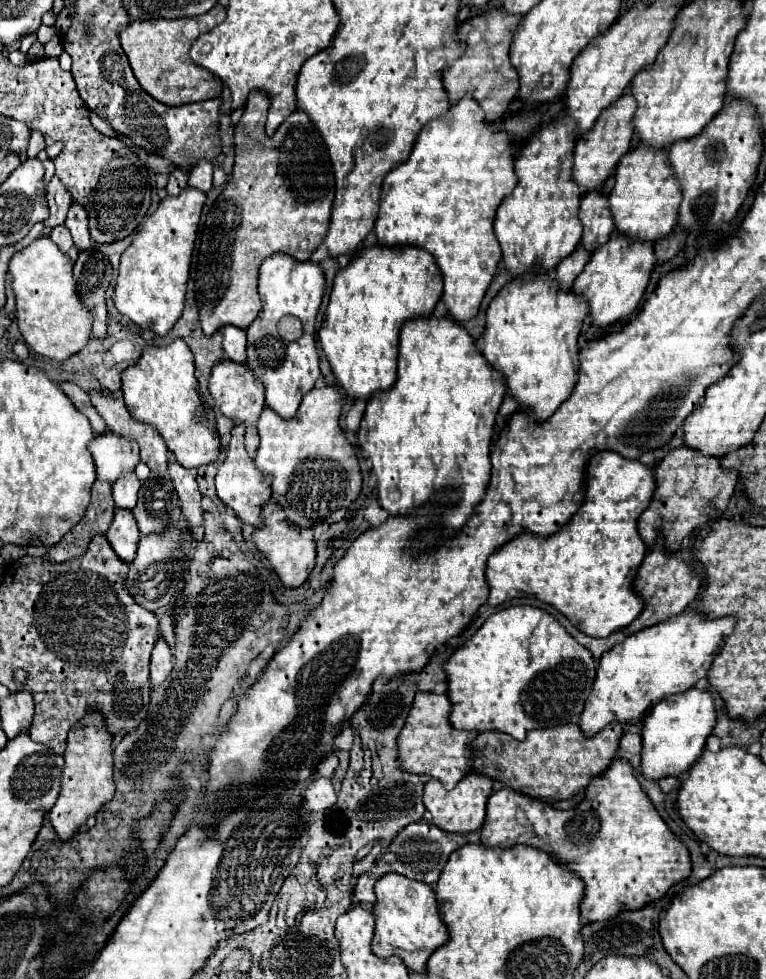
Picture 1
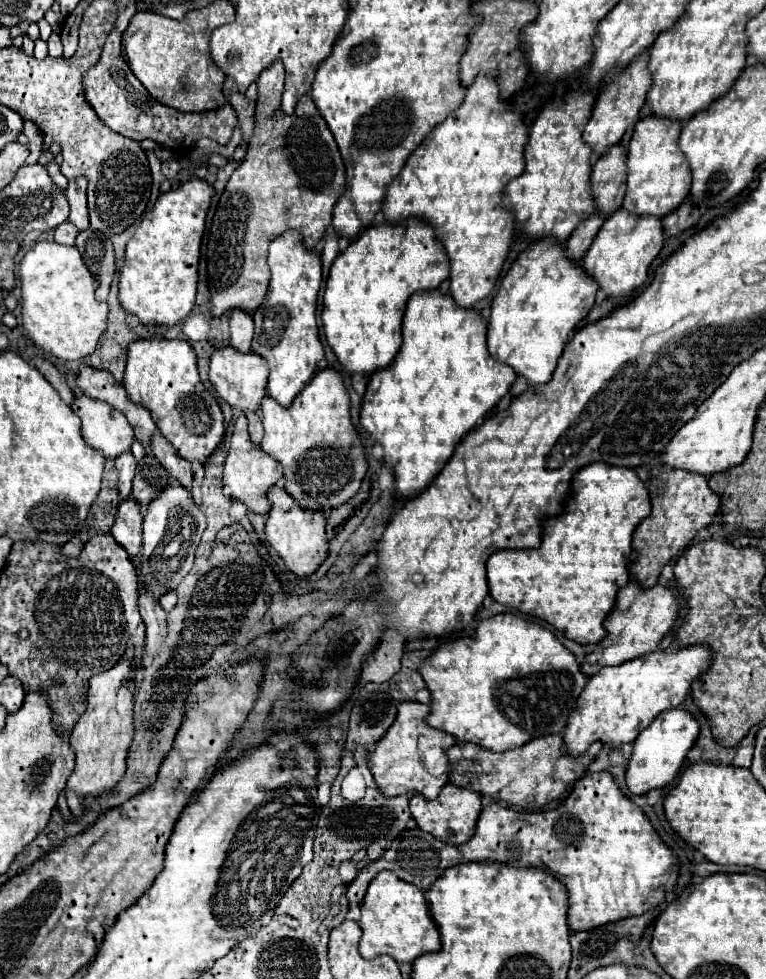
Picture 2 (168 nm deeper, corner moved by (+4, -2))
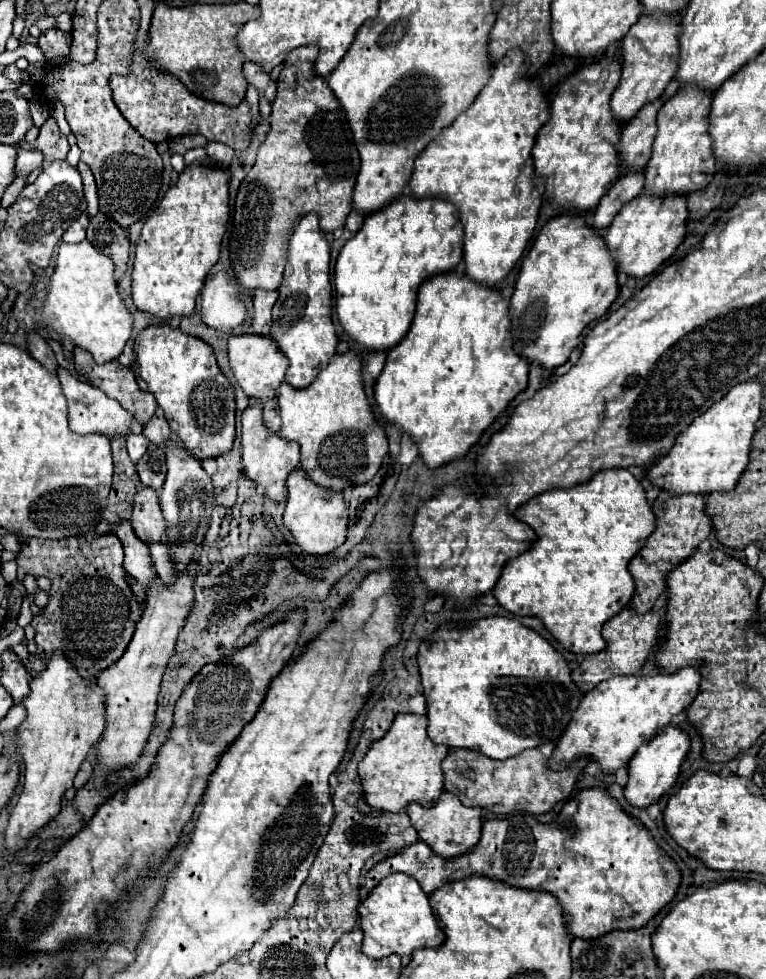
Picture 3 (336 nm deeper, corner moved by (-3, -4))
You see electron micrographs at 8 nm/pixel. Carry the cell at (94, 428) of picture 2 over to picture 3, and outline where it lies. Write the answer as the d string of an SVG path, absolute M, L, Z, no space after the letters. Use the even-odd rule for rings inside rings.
M61 369L57 371L57 377L61 381L61 389L63 389L63 395L67 397L67 403L69 403L69 427L71 431L79 433L79 435L85 435L85 433L101 433L109 439L113 437L127 437L131 435L131 421L133 421L133 415L127 413L127 409L121 407L119 401L115 399L109 399L101 389L97 387L91 387L89 383L83 383L83 381L77 381L77 377L73 377L69 371Z

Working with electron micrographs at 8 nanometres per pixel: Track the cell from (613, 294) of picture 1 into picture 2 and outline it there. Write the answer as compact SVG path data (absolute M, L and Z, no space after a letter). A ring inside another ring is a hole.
M618 209L604 221L600 233L592 241L588 253L582 257L584 271L598 281L608 297L618 297L638 289L648 275L650 263L664 245L664 225L660 217L636 217L626 209Z

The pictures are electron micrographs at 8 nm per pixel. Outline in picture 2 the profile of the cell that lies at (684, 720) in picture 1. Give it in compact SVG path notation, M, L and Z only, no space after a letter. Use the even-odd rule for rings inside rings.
M670 709L644 729L636 741L626 767L626 785L634 795L646 795L650 789L662 789L678 775L682 761L698 737L698 721L684 709Z

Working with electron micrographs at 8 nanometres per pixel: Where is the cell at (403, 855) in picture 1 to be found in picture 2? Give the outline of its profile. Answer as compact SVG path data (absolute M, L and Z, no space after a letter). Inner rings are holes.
M602 771L602 773L586 773L582 779L578 779L572 793L566 797L566 801L552 811L524 813L524 811L500 807L498 803L488 805L480 813L474 837L464 845L446 845L418 827L408 829L392 841L390 849L386 849L380 859L368 863L358 873L358 877L346 889L346 897L352 903L362 903L368 883L382 869L390 869L400 879L426 891L448 867L466 863L466 861L498 861L498 863L510 863L518 869L538 867L540 863L542 869L558 875L568 891L568 925L572 931L588 931L600 925L612 923L612 921L642 915L662 905L666 893L674 889L676 879L678 879L678 859L674 857L674 853L662 843L662 839L654 831L654 827L650 825L642 809L622 795L614 777L608 771ZM514 853L518 855L522 853L522 855L512 861Z

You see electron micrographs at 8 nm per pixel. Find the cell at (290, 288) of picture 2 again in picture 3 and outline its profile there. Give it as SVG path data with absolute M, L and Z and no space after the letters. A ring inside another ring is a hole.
M315 213L305 215L289 239L285 275L279 285L279 299L273 307L269 337L289 359L285 381L293 389L305 389L335 355L337 335L331 321L331 281L329 281L329 243L319 229Z

